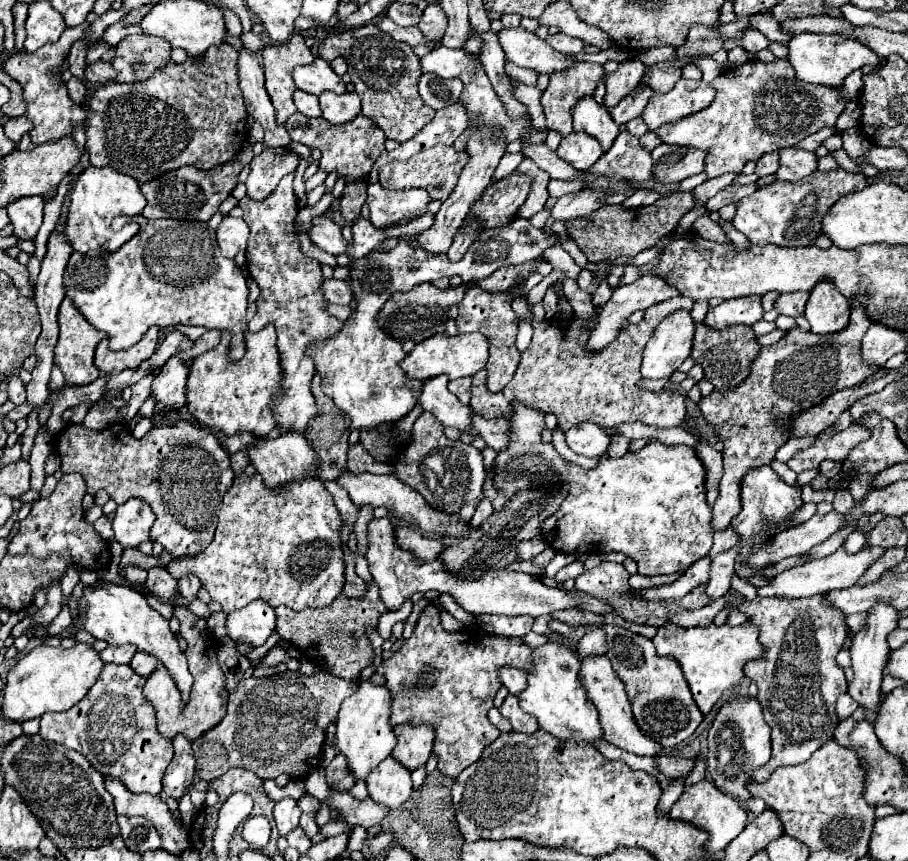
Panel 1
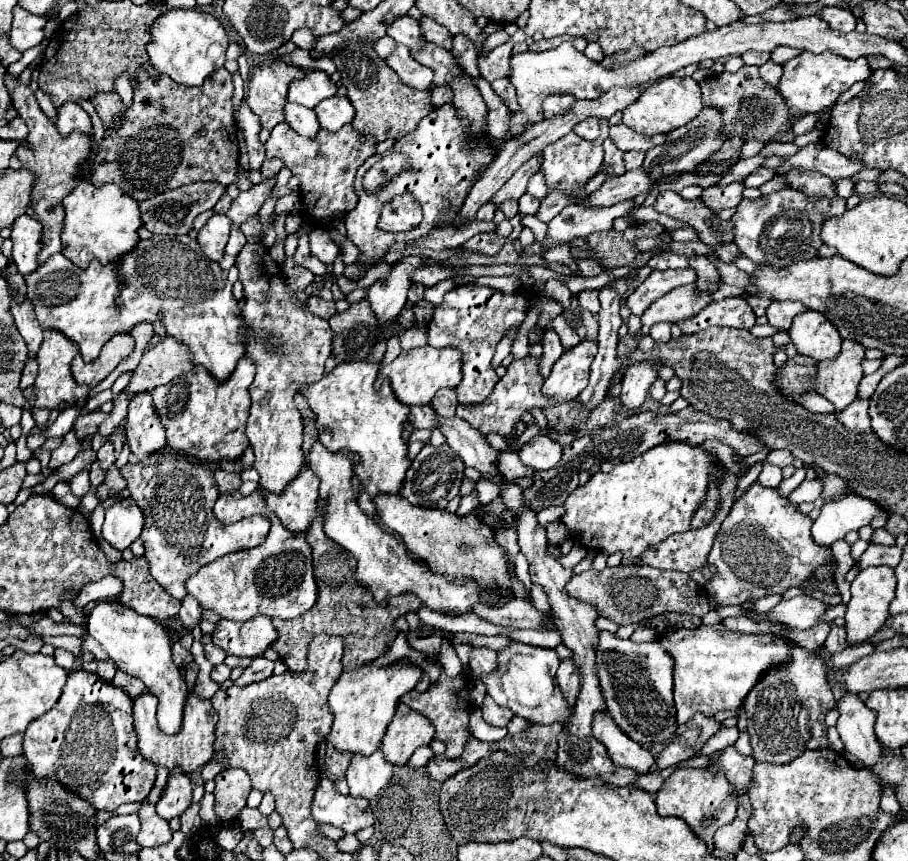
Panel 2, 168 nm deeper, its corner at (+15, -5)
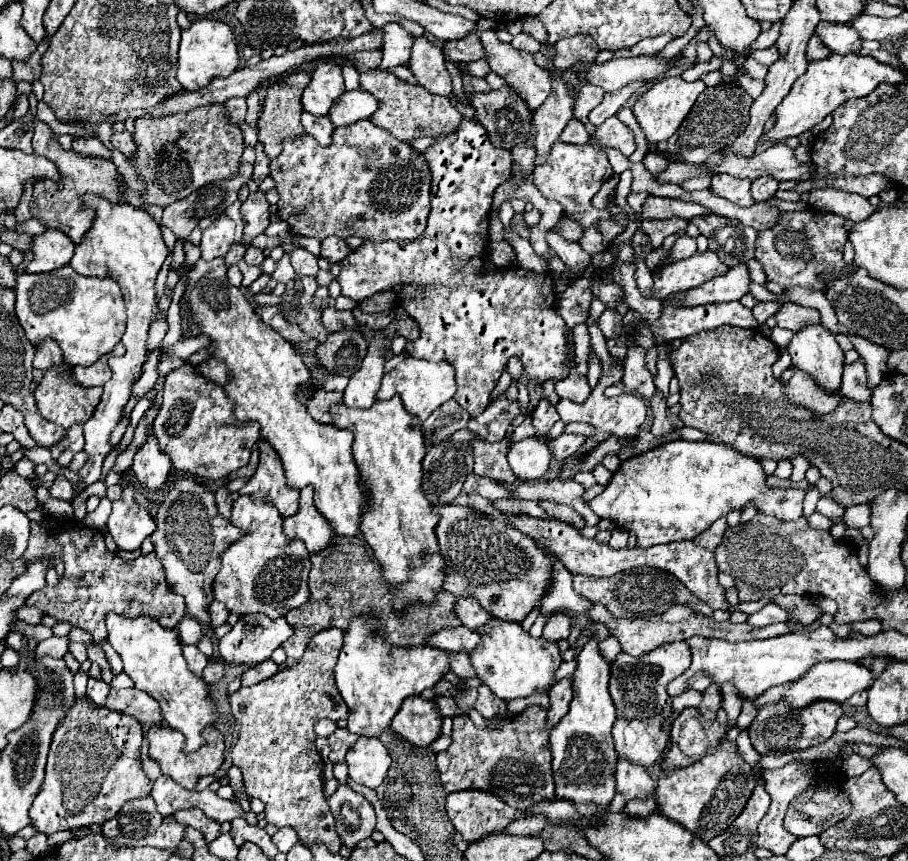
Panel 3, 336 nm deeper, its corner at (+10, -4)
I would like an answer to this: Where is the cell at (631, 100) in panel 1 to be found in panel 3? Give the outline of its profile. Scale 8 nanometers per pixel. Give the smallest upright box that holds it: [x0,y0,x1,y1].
[560,119,590,145]

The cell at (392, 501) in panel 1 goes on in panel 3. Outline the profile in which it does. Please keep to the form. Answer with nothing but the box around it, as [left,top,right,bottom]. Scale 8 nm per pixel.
[434,505,550,623]

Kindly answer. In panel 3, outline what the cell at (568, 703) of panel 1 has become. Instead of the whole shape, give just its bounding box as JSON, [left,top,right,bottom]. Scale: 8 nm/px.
[470,621,562,701]

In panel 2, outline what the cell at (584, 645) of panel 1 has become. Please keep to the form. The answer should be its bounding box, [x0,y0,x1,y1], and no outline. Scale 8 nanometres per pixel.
[557,660,581,704]

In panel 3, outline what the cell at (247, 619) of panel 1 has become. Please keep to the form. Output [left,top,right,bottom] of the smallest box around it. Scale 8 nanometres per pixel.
[218,615,292,665]

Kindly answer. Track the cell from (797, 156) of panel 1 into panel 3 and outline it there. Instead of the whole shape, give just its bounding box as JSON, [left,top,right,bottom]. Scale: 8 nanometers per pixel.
[808,187,874,221]

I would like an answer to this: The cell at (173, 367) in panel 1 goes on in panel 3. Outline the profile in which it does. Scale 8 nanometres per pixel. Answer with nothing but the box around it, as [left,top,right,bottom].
[132,425,172,489]

